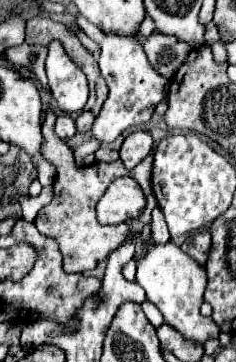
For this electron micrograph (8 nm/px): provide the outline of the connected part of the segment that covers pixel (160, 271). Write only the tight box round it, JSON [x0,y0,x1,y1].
[137,243,219,345]

